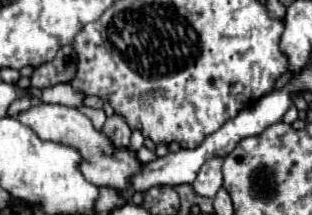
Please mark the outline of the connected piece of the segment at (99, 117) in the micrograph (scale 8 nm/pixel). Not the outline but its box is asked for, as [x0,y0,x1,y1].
[78,107,106,129]

